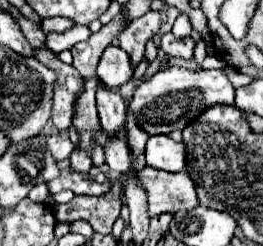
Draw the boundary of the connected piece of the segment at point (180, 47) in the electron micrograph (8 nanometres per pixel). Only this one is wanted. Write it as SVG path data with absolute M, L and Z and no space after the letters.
M171 32L163 34L161 38L161 50L167 54L167 56L177 56L177 58L193 58L193 48L195 48L195 42L191 36L187 38L175 38Z

